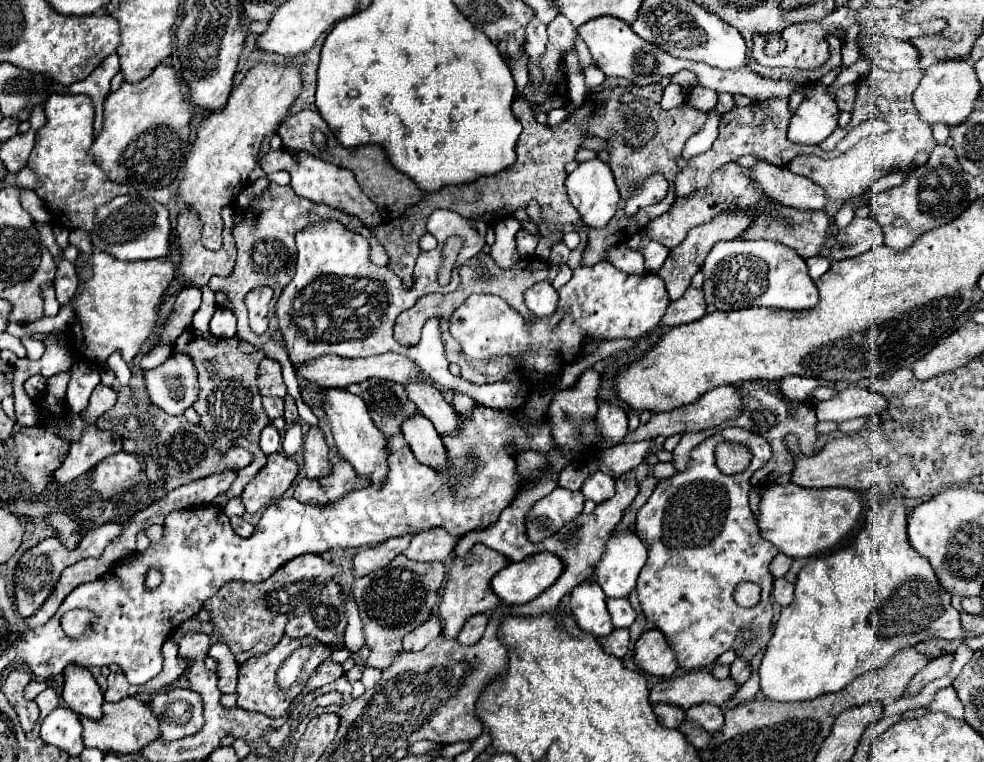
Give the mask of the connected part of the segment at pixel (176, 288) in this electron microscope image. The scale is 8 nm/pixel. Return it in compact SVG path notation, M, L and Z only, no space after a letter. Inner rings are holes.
M227 206L227 210L223 212L223 220L225 220L225 228L223 228L223 246L221 250L217 252L211 252L207 250L201 240L199 240L199 234L201 234L201 222L197 218L197 214L189 208L183 208L179 218L177 218L177 228L175 228L175 244L179 248L179 268L177 268L177 278L175 282L165 290L163 298L161 298L161 306L171 298L171 296L177 296L183 288L187 288L189 284L197 286L197 288L203 288L209 278L215 274L215 276L231 276L233 274L233 266L235 266L235 258L237 258L237 248L235 248L235 242L233 242L233 236L231 236L231 230L235 226L233 222L233 208Z

